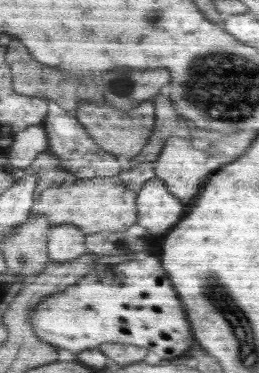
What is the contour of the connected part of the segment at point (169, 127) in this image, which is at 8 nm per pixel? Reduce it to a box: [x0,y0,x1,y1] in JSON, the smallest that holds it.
[126,92,191,168]

